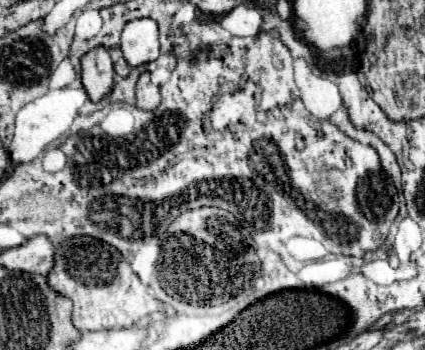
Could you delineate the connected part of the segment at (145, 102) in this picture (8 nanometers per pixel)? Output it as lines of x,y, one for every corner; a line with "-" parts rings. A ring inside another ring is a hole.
143,72
137,80
137,106
143,110
153,110
159,106
159,102
161,102
159,88
151,84
149,72

